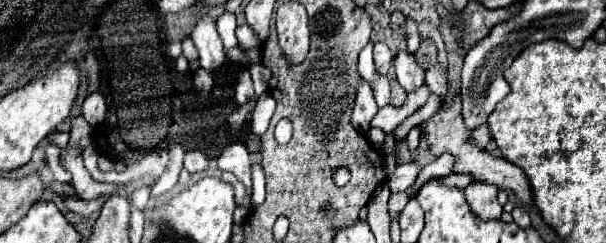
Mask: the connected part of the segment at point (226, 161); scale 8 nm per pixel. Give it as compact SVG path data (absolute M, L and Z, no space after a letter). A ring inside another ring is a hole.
M231 144L223 150L223 154L217 158L217 164L221 170L233 172L245 186L247 196L253 194L251 188L251 160L249 160L249 150L243 144Z

